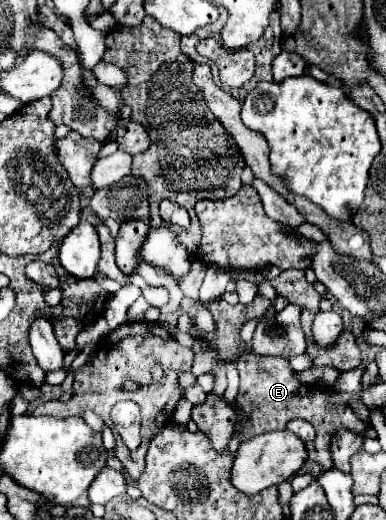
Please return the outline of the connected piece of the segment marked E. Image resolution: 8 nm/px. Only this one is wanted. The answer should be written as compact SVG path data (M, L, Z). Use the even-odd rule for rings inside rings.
M253 352L244 353L239 357L236 368L240 377L239 391L240 398L244 400L244 396L252 396L254 398L254 422L250 422L250 411L248 419L242 425L236 426L238 436L242 441L253 438L264 432L273 430L283 430L286 428L286 422L292 418L302 418L314 424L316 428L316 438L314 442L306 444L310 458L306 466L312 466L318 472L304 472L310 476L320 476L322 472L332 468L332 454L330 454L330 440L334 436L334 432L338 428L348 428L352 432L362 432L364 428L368 428L368 424L364 424L352 408L326 408L326 392L320 390L318 386L306 384L302 382L296 372L292 370L292 366L288 364L286 358L272 358L272 356L262 356ZM248 366L248 370L246 370Z

